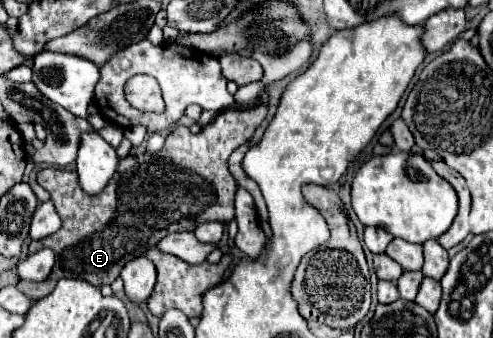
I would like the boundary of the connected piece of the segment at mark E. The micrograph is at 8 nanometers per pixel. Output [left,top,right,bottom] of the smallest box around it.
[16,104,268,300]

